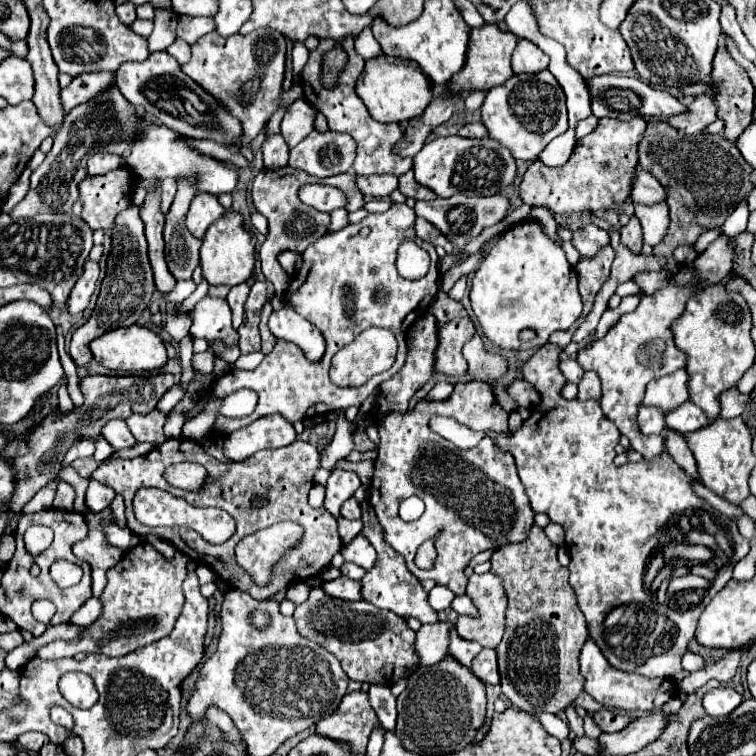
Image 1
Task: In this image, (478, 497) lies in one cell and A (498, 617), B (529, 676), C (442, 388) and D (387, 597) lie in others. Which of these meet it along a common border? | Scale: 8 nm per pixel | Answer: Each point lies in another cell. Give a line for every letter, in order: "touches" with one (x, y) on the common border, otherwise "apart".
A: touches (466, 585)
B: touches (517, 542)
C: touches (441, 400)
D: touches (390, 545)

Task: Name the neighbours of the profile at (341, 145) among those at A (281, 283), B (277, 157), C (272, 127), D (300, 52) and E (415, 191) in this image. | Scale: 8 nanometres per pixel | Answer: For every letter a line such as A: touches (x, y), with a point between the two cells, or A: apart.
A: touches (299, 169)
B: touches (288, 157)
C: apart
D: apart
E: apart

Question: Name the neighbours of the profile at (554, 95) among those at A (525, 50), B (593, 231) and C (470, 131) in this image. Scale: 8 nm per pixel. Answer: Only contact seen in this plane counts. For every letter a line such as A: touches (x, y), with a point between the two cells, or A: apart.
A: touches (531, 73)
B: apart
C: touches (486, 128)

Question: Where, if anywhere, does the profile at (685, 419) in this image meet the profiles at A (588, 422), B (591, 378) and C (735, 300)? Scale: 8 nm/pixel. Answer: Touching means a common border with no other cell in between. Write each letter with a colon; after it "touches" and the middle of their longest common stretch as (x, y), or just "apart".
A: apart
B: apart
C: touches (700, 408)

